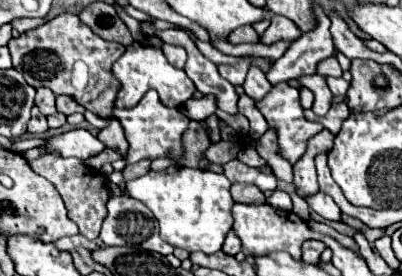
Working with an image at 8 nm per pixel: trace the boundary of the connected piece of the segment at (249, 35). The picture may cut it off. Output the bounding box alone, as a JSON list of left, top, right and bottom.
[230,25,260,43]

